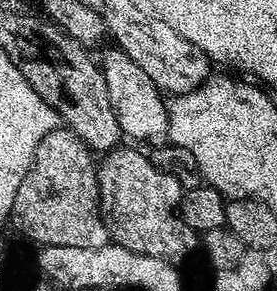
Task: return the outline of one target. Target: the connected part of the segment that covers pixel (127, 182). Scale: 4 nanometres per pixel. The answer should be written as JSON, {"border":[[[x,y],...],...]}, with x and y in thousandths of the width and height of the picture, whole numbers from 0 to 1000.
{"border":[[[394,509],[365,553],[357,543],[343,601],[365,735],[415,838],[498,876],[556,876],[592,897],[632,900],[635,883],[675,876],[700,808],[643,729],[653,636],[621,595],[563,570],[531,522],[448,509]]]}

